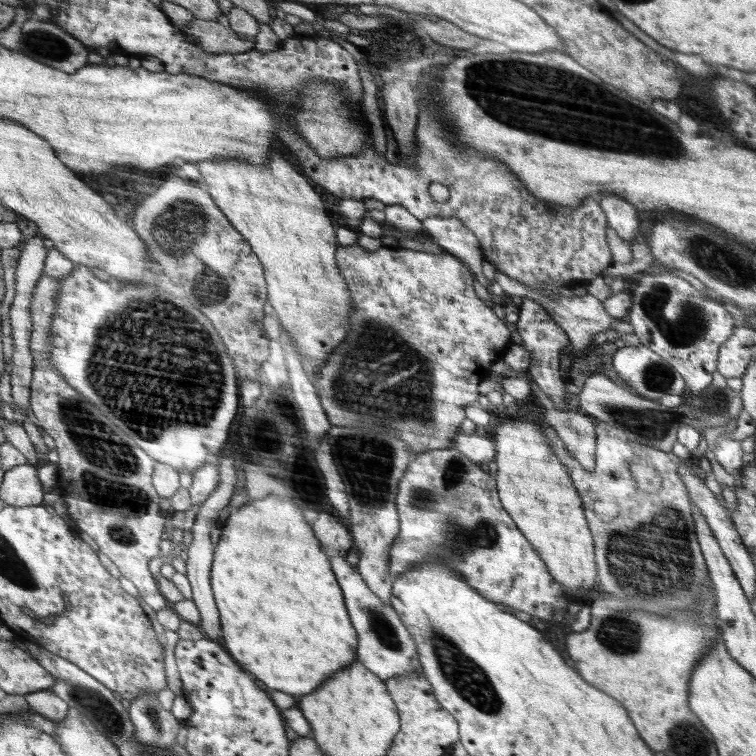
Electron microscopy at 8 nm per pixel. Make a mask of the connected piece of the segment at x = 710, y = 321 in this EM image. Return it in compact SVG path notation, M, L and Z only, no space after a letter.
M670 273L642 276L638 286L632 291L632 297L626 320L632 325L633 333L636 334L641 344L668 360L676 372L684 378L685 398L698 396L699 392L707 390L713 382L714 373L718 370L718 358L722 345L731 338L735 330L734 318L726 312L724 301L714 302L702 296L684 278Z

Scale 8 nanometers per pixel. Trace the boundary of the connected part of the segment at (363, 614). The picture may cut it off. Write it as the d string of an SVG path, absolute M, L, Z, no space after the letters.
M332 557L332 569L336 572L336 581L340 580L340 588L343 590L348 606L348 614L352 616L355 632L359 636L358 656L366 668L376 672L385 683L387 679L403 674L423 674L423 666L419 660L419 649L412 640L411 634L402 623L402 620L390 604L384 604L375 592L372 592L366 582L360 576L357 565L346 561L345 557Z

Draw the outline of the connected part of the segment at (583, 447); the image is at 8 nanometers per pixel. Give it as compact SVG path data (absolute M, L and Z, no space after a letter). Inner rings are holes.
M533 379L528 380L532 388L533 397L546 408L545 420L556 429L558 436L564 439L564 444L571 455L578 460L585 469L593 471L595 467L595 447L598 443L596 421L579 409L561 411L556 409L553 401L544 394ZM540 396L546 398L540 400Z

